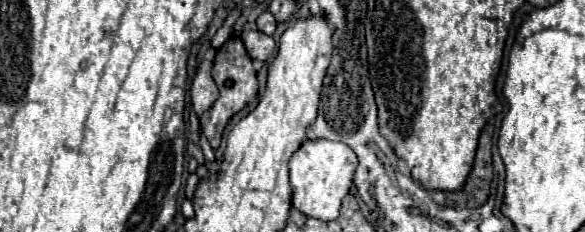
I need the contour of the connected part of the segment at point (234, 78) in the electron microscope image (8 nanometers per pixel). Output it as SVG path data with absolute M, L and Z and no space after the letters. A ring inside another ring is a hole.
M230 36L230 40L218 48L216 52L216 60L214 60L214 70L212 70L212 76L216 80L216 86L220 90L220 96L218 100L212 104L210 110L206 110L202 116L200 116L200 126L202 126L202 132L204 136L208 138L210 146L216 150L220 146L220 138L222 138L222 132L224 132L224 126L228 124L228 120L240 112L244 106L248 106L256 92L258 92L258 80L256 80L256 72L252 70L252 60L242 44L242 38L240 36Z

